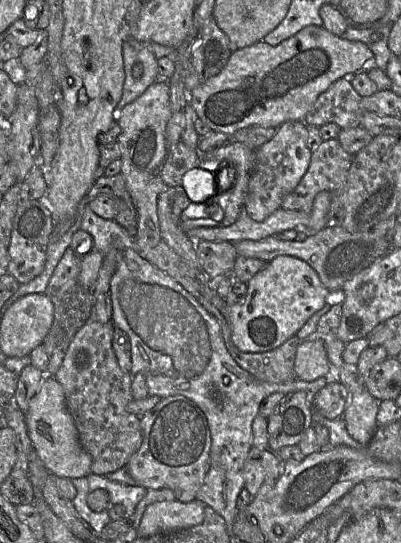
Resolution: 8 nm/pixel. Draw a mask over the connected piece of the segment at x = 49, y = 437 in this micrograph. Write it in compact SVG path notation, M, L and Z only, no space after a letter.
M45 377L38 392L30 400L25 420L34 449L52 474L68 478L91 474L92 457L80 444L77 428L66 404L64 389L54 377Z

